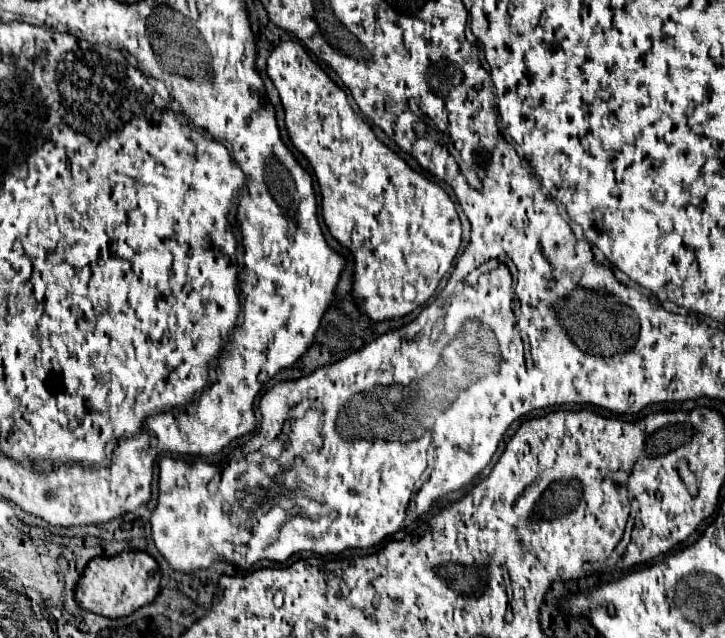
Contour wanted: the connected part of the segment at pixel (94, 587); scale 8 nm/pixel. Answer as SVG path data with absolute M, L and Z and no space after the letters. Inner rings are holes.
M128 550L110 558L94 558L84 570L80 584L76 586L76 600L84 610L90 610L98 616L126 616L154 602L160 592L160 578L162 574L158 562L142 550Z

